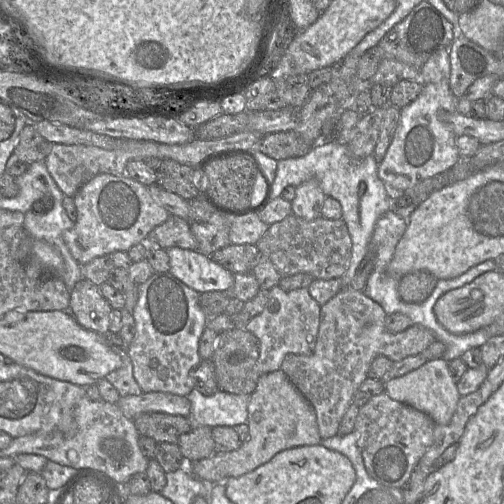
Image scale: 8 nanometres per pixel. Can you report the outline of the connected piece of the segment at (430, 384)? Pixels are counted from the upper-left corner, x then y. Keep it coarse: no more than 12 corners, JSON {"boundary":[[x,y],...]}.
{"boundary":[[444,358],[388,381],[391,399],[451,421],[461,397]]}

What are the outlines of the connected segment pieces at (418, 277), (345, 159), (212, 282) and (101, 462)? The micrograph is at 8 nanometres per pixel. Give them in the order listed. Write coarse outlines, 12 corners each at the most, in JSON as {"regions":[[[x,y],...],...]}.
{"regions":[[[427,270],[399,279],[398,294],[407,303],[421,303],[438,279]],[[317,143],[279,160],[270,200],[316,179],[342,207],[352,241],[349,287],[387,211],[374,154],[353,161],[347,145]],[[171,247],[169,272],[198,293],[231,292],[234,274],[197,250]],[[84,396],[72,439],[13,438],[1,457],[36,454],[118,484],[146,472],[134,421]]]}

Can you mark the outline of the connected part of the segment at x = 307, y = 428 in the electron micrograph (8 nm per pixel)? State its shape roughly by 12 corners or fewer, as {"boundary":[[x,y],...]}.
{"boundary":[[281,370],[250,395],[248,439],[186,467],[223,483],[320,444],[314,408]]}

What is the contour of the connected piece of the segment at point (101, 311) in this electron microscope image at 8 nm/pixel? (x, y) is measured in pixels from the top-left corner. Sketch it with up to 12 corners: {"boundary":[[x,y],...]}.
{"boundary":[[85,278],[71,290],[69,312],[87,330],[110,331],[112,307]]}

